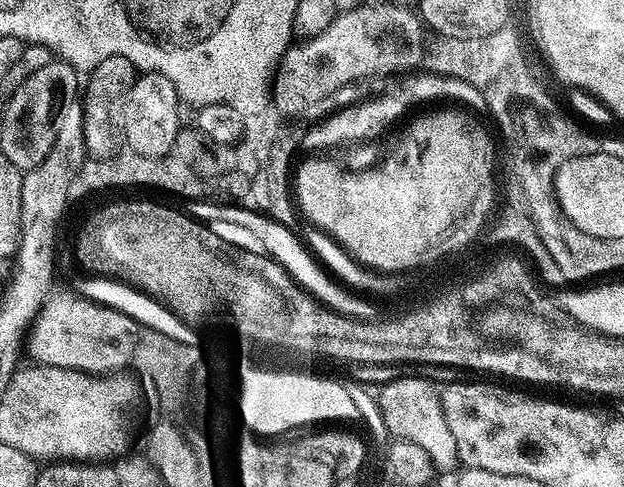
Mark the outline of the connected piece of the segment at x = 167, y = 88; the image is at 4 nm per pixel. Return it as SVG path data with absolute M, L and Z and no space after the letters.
M159 73L135 76L124 103L122 139L125 148L136 155L169 157L175 152L180 126L178 126L180 98L172 82Z

